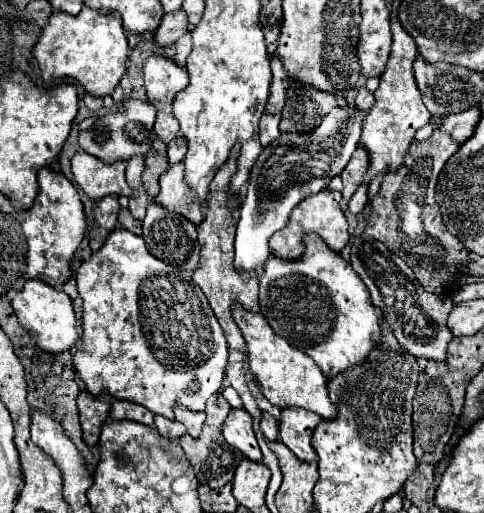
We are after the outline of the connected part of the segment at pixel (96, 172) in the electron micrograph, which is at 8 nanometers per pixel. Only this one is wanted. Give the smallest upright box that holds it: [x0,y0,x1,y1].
[72,150,130,200]

